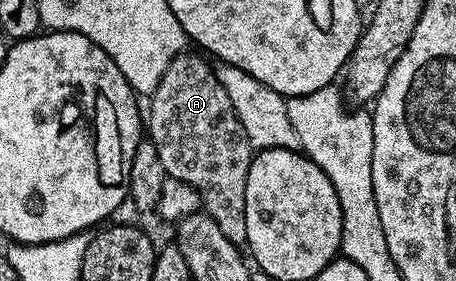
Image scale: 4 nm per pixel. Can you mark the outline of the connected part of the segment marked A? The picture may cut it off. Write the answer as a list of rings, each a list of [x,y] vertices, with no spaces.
[[[190,54],[176,56],[164,77],[160,77],[154,94],[149,96],[148,138],[156,145],[156,153],[160,153],[160,162],[164,164],[167,176],[176,181],[188,181],[188,185],[200,193],[202,211],[220,225],[228,241],[242,245],[246,242],[244,185],[248,185],[252,148],[240,117],[236,117],[236,109],[232,109],[232,101],[228,101],[228,93],[224,93],[217,70],[213,66],[210,68],[211,60],[201,54]]]

